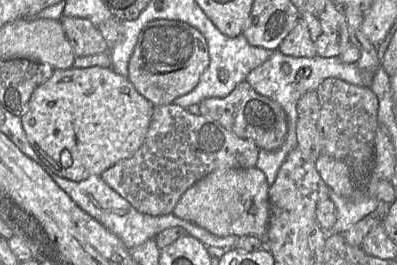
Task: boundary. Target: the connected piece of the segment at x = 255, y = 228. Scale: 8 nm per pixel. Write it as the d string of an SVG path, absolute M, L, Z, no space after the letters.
M256 167L218 169L190 187L172 213L217 236L263 238L269 221L269 187L265 174Z

